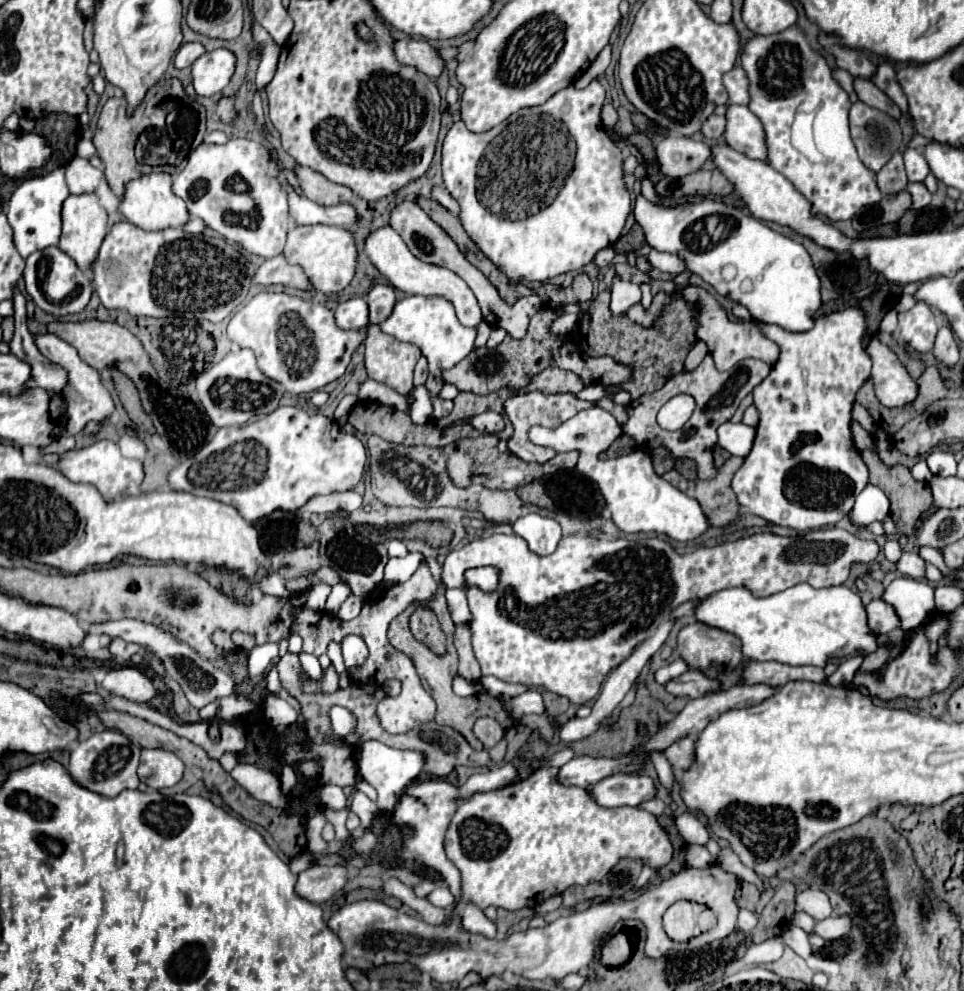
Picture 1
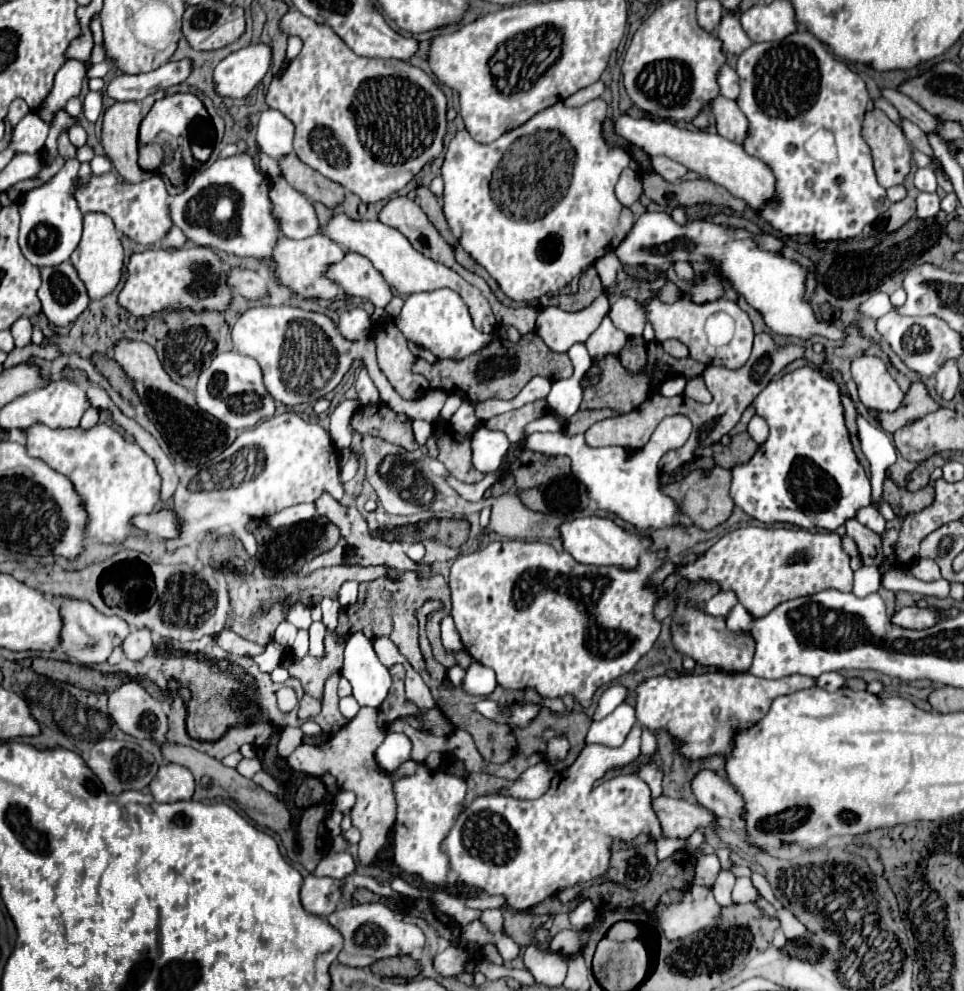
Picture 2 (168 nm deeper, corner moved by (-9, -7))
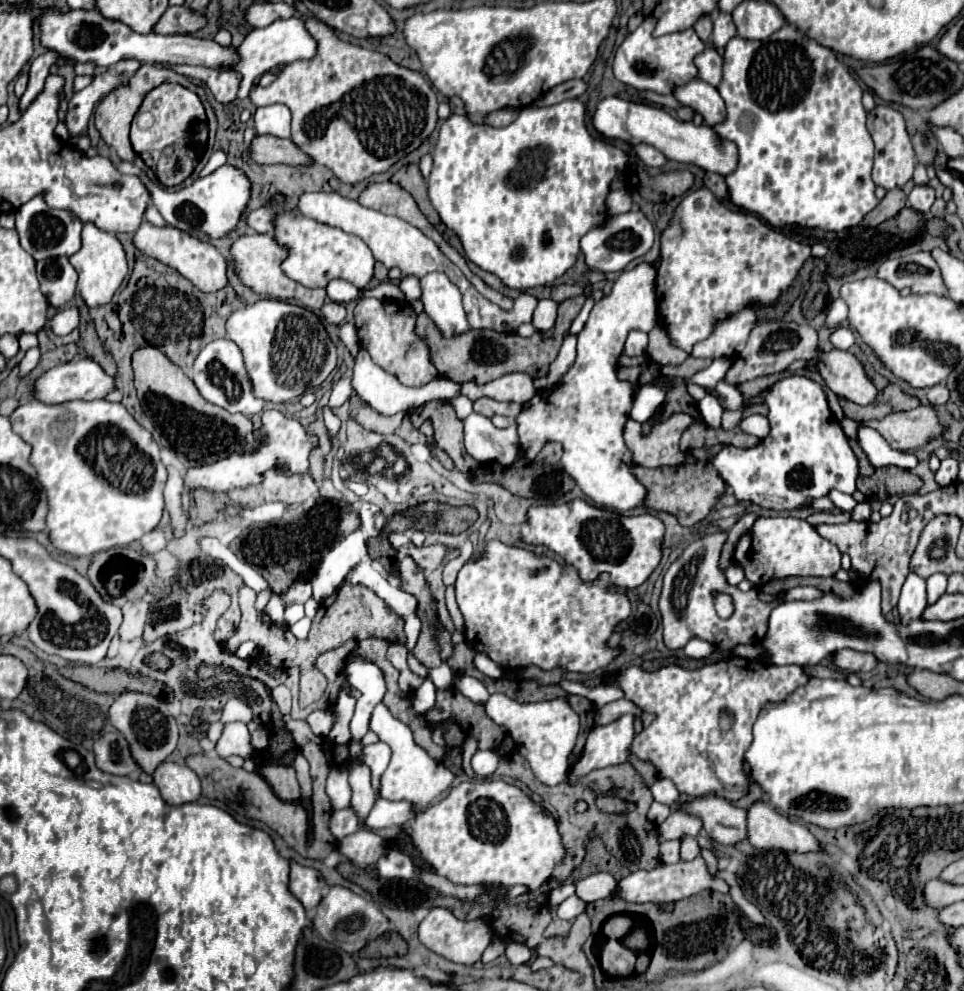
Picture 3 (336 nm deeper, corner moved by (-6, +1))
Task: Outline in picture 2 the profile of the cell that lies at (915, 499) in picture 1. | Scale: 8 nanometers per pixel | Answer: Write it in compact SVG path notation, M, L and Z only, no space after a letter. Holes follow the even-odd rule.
M887 477L883 499L891 505L895 515L903 519L909 511L921 511L921 509L929 507L929 503L933 503L933 499L935 499L935 489L933 489L933 485L925 485L923 489L913 493L913 491L907 491L905 487L895 485L893 479Z

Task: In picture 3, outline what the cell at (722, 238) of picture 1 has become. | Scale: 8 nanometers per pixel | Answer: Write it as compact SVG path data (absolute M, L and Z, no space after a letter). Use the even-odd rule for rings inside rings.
M628 211L622 215L612 215L602 227L588 231L582 237L580 245L588 267L600 273L608 273L608 271L622 271L632 259L646 255L652 249L654 241L656 241L656 231L652 221L646 219L642 211Z

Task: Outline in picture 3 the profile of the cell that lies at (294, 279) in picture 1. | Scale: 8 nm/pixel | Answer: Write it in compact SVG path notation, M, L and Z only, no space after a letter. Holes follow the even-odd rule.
M144 221L142 227L136 231L134 243L144 255L154 257L154 259L174 267L178 273L182 273L186 279L190 279L204 293L220 291L228 285L228 261L226 261L226 257L212 243L204 243L204 241L192 237L190 233L184 233L176 227L154 227L148 221Z

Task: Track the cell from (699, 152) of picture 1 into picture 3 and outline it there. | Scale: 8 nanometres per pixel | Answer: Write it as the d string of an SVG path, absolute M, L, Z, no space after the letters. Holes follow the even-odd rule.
M644 143L642 145L636 145L634 151L636 151L636 155L640 157L640 161L646 167L662 167L666 163L666 157L658 149L654 149L650 145L644 145Z

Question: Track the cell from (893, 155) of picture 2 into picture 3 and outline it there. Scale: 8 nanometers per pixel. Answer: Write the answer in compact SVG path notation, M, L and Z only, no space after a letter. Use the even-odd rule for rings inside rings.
M876 105L868 113L866 127L876 145L876 157L874 157L874 169L872 169L874 183L882 185L884 189L900 189L912 177L912 171L914 171L914 149L906 133L904 117L888 105Z

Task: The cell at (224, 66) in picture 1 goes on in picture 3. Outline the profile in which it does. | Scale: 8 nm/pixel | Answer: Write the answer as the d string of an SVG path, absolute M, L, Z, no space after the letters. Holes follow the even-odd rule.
M292 17L286 21L274 21L272 25L268 25L264 29L252 29L246 35L246 39L236 47L238 63L234 63L234 67L232 67L240 75L240 89L238 89L240 99L248 97L250 89L254 87L254 81L260 75L264 75L266 71L270 71L272 67L288 65L298 59L310 59L314 53L316 53L316 41L306 31L302 19Z

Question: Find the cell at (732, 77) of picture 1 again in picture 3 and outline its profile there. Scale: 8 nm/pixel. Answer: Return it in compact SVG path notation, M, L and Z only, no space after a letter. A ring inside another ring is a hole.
M708 47L704 53L700 53L694 59L696 67L698 67L698 77L714 87L718 87L718 83L722 81L722 57L716 53L716 49Z

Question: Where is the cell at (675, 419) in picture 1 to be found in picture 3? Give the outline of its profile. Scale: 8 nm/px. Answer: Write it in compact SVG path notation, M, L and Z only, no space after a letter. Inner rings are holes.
M646 263L618 277L612 293L594 305L578 335L578 357L574 367L558 385L538 391L516 419L520 449L528 461L534 461L542 449L542 441L560 441L564 445L564 471L576 479L584 495L596 505L616 511L636 509L646 503L646 487L642 487L632 473L634 461L622 439L635 392L630 383L616 377L616 371L628 333L634 329L650 331L658 323L654 279L656 269Z

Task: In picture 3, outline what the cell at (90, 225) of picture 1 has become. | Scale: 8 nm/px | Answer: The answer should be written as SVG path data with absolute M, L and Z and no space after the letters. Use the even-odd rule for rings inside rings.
M84 223L82 229L82 247L78 253L70 257L70 263L78 271L78 291L84 297L88 307L98 307L110 303L116 289L124 281L128 273L126 253L122 249L122 243L112 233L104 233L102 229L94 227L94 223Z

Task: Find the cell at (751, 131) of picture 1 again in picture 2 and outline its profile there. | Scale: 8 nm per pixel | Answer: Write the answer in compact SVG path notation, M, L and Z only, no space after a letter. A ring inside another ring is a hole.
M719 95L709 103L709 111L715 117L717 133L729 141L735 141L741 145L741 139L745 139L747 123L745 123L745 115L741 115L741 109L737 107L737 103Z

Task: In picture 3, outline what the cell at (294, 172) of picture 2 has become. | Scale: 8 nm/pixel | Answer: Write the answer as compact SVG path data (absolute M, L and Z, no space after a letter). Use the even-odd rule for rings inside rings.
M258 137L252 145L252 157L260 165L304 165L308 167L312 159L302 153L290 139L278 137Z

